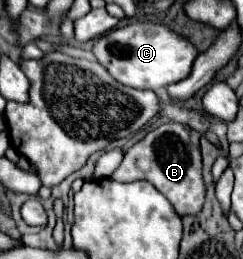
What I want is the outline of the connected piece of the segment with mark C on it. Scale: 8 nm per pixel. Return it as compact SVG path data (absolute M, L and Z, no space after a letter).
M128 22L126 26L120 26L112 30L110 34L102 36L94 44L94 54L98 62L110 70L110 74L124 86L140 88L140 90L160 90L164 86L176 84L192 72L192 64L198 56L198 48L176 30L148 22Z

